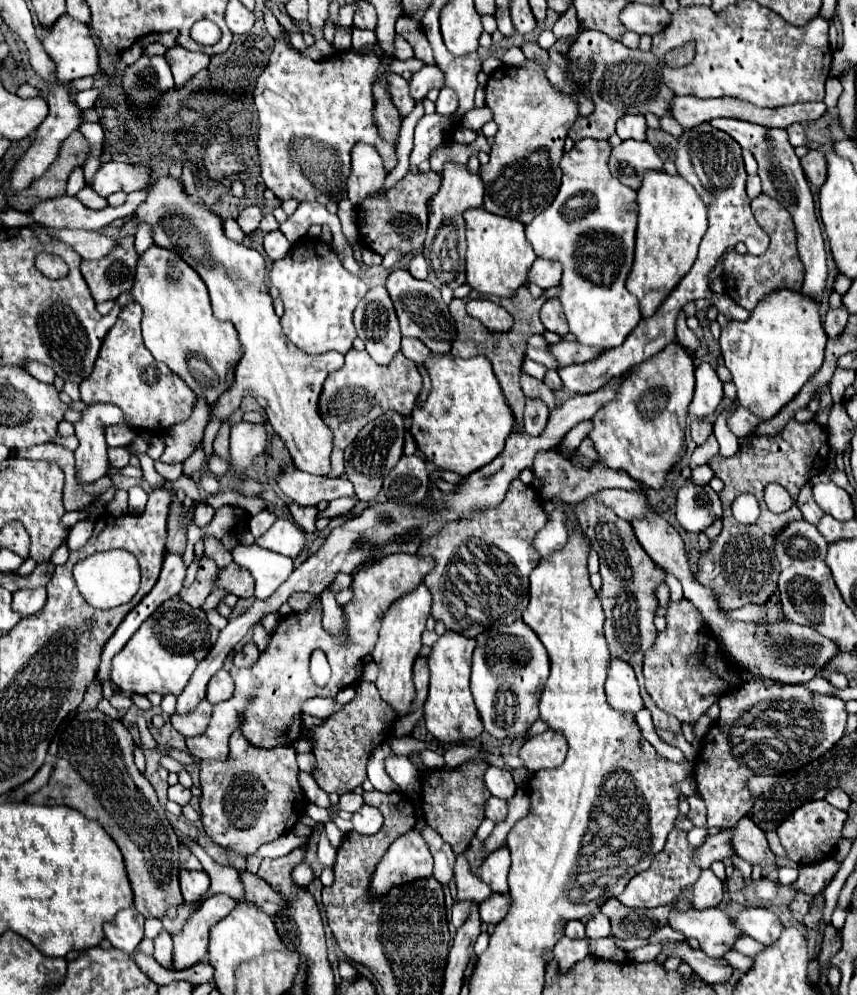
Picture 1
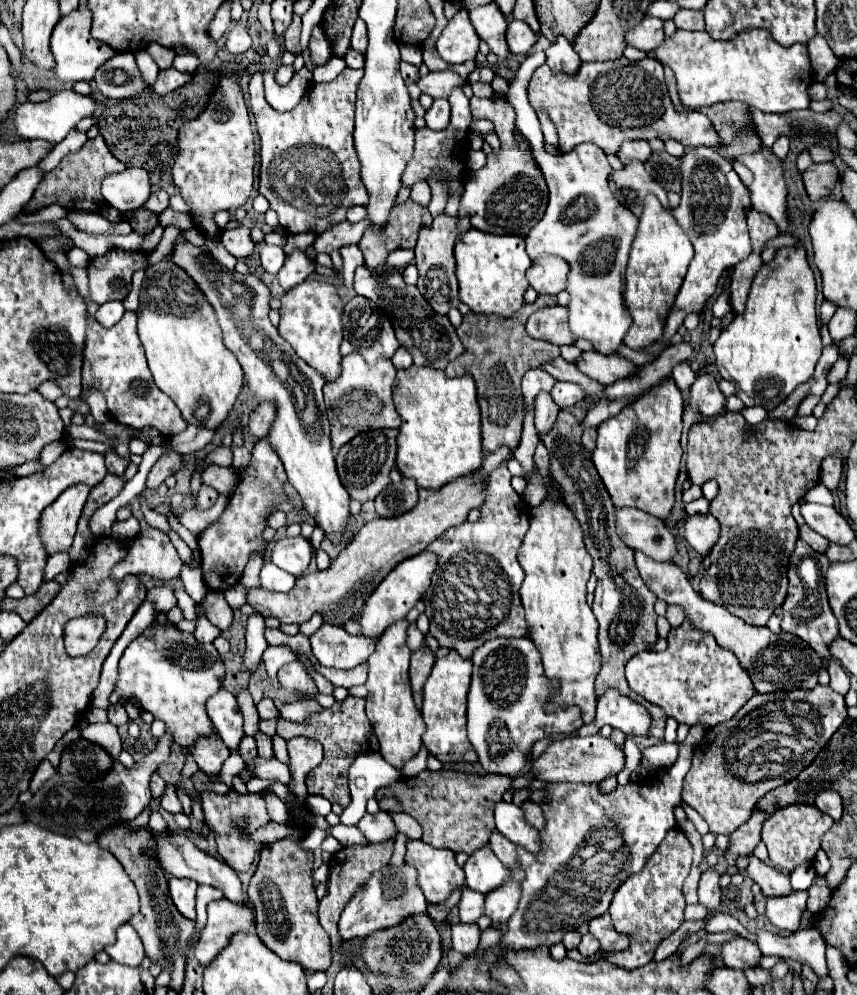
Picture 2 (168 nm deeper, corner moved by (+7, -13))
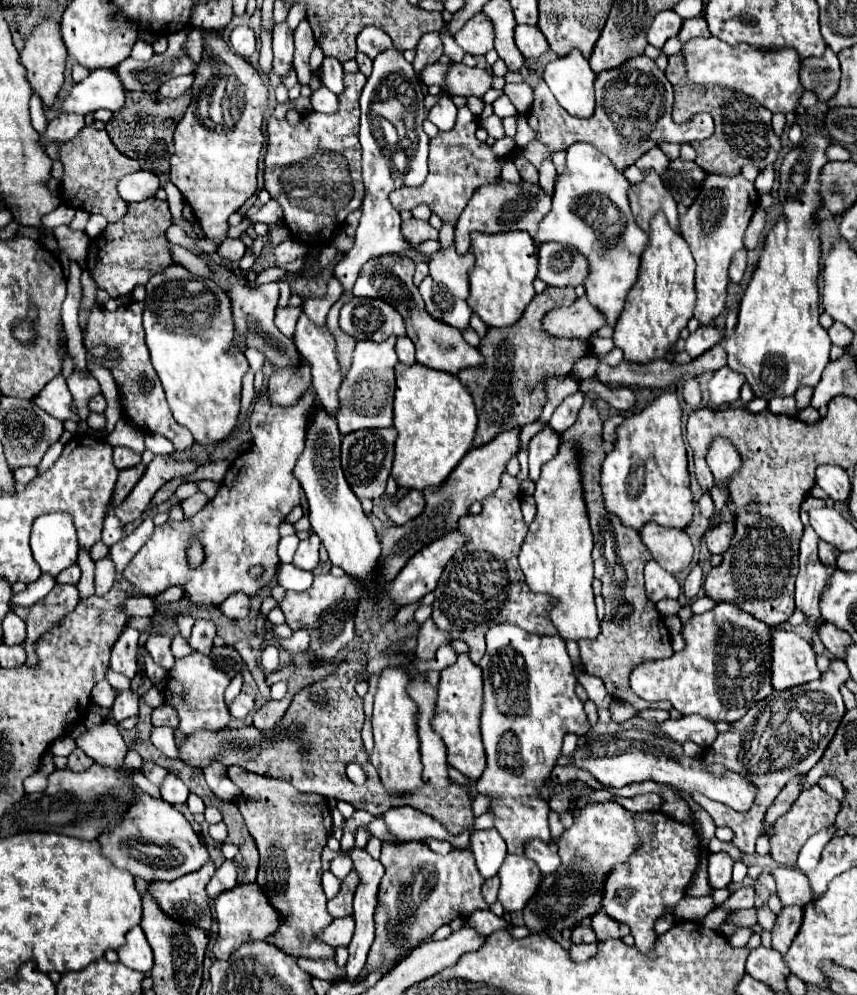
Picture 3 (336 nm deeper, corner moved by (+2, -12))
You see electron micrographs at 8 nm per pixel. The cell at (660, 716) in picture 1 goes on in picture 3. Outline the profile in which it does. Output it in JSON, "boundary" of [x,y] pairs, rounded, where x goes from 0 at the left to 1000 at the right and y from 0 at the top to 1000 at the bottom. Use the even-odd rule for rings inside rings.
{"boundary":[[[684,399],[681,409],[677,411],[674,423],[658,435],[660,443],[670,443],[674,451],[674,461],[679,467],[679,483],[684,491],[684,508],[686,520],[691,524],[693,536],[693,580],[702,584],[702,600],[707,606],[707,618],[700,628],[700,636],[695,642],[679,642],[677,660],[684,668],[684,676],[700,680],[716,703],[733,705],[742,715],[749,713],[777,713],[782,715],[784,709],[779,705],[758,707],[740,698],[735,690],[735,676],[744,666],[749,668],[756,662],[779,662],[784,658],[782,650],[782,636],[772,626],[770,616],[765,614],[763,606],[754,602],[751,594],[751,568],[761,562],[761,556],[749,546],[747,538],[735,532],[726,530],[716,518],[712,518],[705,510],[702,489],[700,489],[700,475],[702,475],[702,461],[707,459],[705,443],[702,443],[702,421],[698,419],[698,411],[691,401]]]}

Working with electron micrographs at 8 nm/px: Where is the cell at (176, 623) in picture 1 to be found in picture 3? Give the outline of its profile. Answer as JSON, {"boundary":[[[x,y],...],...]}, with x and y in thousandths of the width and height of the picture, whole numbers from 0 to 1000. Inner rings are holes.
{"boundary":[[[264,648],[259,650],[259,666],[236,656],[224,656],[215,662],[208,662],[194,686],[194,707],[210,717],[210,737],[222,739],[229,733],[243,733],[243,735],[261,733],[268,725],[268,717],[261,709],[261,692],[282,674],[285,668],[280,658]]]}

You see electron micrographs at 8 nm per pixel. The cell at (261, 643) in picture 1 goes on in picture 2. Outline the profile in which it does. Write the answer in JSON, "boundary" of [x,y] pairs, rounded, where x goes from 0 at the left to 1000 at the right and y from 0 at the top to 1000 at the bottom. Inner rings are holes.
{"boundary":[[[309,792],[307,796],[300,798],[279,798],[274,794],[267,794],[265,798],[251,798],[251,796],[235,796],[235,808],[237,808],[237,826],[246,832],[251,838],[253,846],[253,856],[267,868],[274,876],[288,876],[295,868],[298,856],[305,852],[302,846],[293,844],[293,838],[314,828],[316,822],[312,818],[312,808],[309,808],[309,796],[316,796],[316,792]]]}

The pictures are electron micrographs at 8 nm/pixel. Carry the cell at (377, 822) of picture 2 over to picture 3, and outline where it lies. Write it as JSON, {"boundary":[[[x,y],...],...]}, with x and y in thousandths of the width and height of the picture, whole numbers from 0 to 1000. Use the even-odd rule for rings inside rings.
{"boundary":[[[460,811],[450,815],[448,825],[460,841],[467,845],[492,845],[497,841],[502,843],[525,843],[525,837],[516,831],[513,825],[509,825],[502,819],[495,819],[492,815],[483,811]]]}

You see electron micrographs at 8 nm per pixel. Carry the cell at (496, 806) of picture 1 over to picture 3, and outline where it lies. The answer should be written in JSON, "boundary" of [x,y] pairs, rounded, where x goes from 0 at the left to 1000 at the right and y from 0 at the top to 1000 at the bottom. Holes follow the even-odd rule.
{"boundary":[[[593,859],[581,879],[586,883],[581,904],[590,916],[609,916],[632,885],[628,869],[604,859]]]}

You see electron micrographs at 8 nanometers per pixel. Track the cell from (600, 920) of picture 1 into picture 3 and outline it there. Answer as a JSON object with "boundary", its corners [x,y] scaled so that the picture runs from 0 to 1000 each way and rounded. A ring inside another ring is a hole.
{"boundary":[[[667,948],[663,958],[665,958],[665,964],[672,966],[672,968],[684,966],[684,964],[695,960],[695,948],[691,948],[691,950],[672,950],[672,948]]]}

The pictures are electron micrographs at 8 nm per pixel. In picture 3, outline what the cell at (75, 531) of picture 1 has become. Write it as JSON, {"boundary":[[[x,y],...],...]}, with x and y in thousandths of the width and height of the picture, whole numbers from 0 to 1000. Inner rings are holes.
{"boundary":[[[47,578],[47,582],[42,582],[40,586],[35,586],[26,596],[16,596],[14,604],[12,604],[12,612],[16,610],[35,610],[42,604],[51,602],[63,590],[63,582],[58,582],[58,578]]]}

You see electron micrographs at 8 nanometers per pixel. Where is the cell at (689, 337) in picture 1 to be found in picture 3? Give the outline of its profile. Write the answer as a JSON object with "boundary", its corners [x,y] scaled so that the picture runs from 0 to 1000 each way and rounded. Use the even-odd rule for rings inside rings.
{"boundary":[[[800,381],[798,383],[798,389],[796,389],[796,399],[798,403],[807,409],[807,411],[814,411],[817,409],[817,389],[814,389],[814,383],[812,381]]]}

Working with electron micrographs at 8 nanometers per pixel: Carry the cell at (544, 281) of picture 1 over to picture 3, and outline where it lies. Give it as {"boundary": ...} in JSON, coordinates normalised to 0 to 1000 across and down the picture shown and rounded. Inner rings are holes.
{"boundary":[[[649,242],[630,246],[628,262],[628,278],[646,288],[679,286],[688,274],[686,260],[674,250]]]}

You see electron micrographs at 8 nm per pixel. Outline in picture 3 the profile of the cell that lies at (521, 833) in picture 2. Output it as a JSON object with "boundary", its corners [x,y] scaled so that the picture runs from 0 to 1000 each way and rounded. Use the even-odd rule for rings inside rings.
{"boundary":[[[618,845],[614,849],[614,861],[618,861],[621,865],[625,865],[625,869],[630,871],[632,879],[644,879],[649,877],[649,873],[653,871],[653,861],[649,855],[649,847],[632,847],[632,845]]]}

